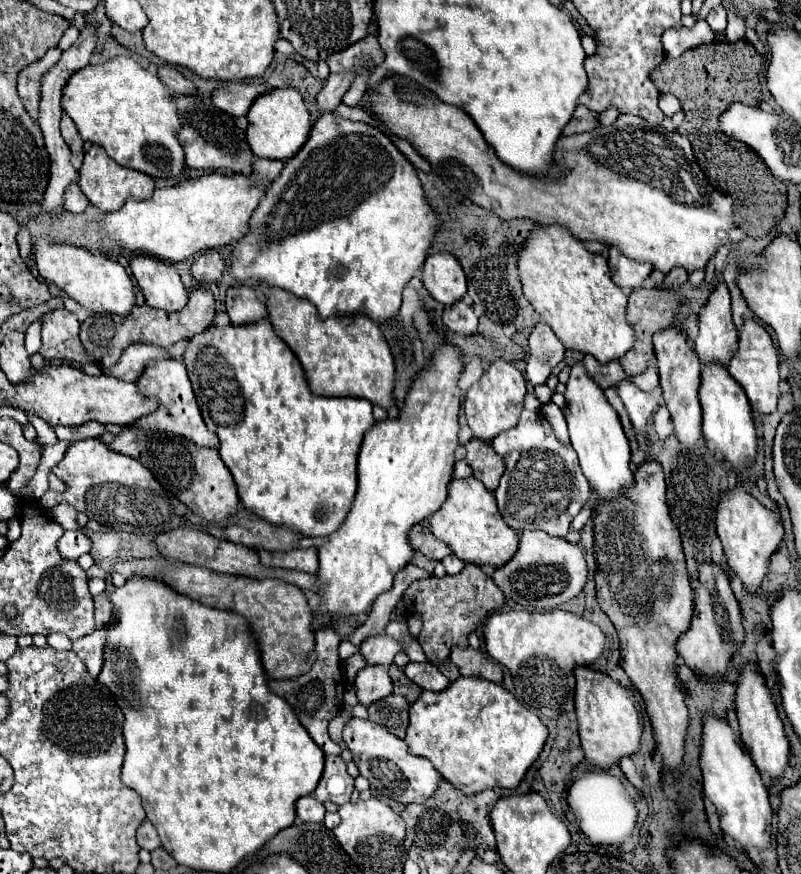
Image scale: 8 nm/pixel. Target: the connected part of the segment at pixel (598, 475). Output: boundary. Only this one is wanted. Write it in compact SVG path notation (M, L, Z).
M581 362L571 366L571 376L565 390L565 420L571 436L571 444L579 456L585 478L593 486L599 498L619 496L623 488L631 486L633 472L629 468L629 440L623 432L619 414L607 402L605 392L591 376L587 374Z

